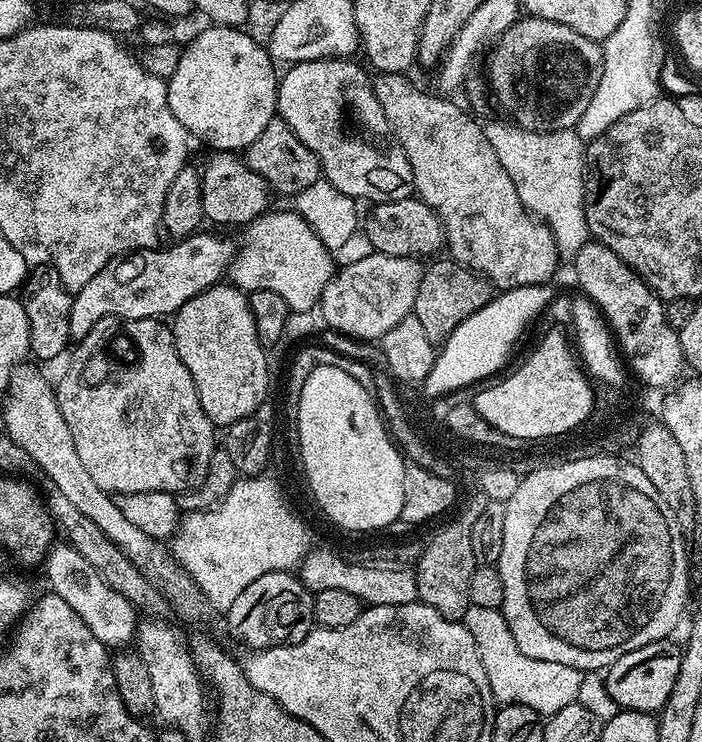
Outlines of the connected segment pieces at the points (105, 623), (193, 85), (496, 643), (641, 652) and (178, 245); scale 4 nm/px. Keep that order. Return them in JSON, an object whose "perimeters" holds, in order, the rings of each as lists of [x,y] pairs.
{"perimeters":[[[[60,542],[49,548],[42,568],[43,571],[48,571],[48,584],[52,587],[49,589],[55,596],[65,600],[70,610],[74,610],[74,614],[78,614],[78,618],[86,622],[86,626],[90,626],[90,634],[94,634],[94,638],[98,638],[98,642],[102,642],[105,648],[124,650],[135,641],[138,627],[137,609],[132,607],[129,600],[122,598],[118,590],[106,586],[94,566],[90,566],[90,562],[86,562],[86,558],[82,558],[82,554],[78,554],[78,550],[74,550],[71,544]]],[[[208,26],[205,32],[200,32],[188,45],[183,45],[180,57],[178,58],[178,70],[174,70],[174,74],[166,82],[168,85],[168,101],[170,102],[170,110],[174,110],[174,118],[178,118],[178,122],[182,122],[182,126],[186,126],[189,137],[201,140],[204,144],[209,144],[209,149],[219,150],[221,152],[236,152],[237,150],[246,150],[254,142],[254,138],[258,138],[258,134],[262,134],[262,130],[266,130],[268,123],[277,115],[276,111],[276,86],[278,83],[278,68],[271,56],[268,55],[267,47],[263,43],[260,44],[252,36],[247,36],[247,31],[239,28],[221,28],[219,26]]],[[[469,604],[462,623],[466,630],[470,630],[470,638],[474,638],[482,670],[486,670],[486,682],[490,682],[493,701],[501,705],[530,706],[530,710],[544,718],[553,716],[562,710],[562,706],[577,703],[578,686],[582,686],[585,673],[574,666],[562,666],[562,662],[542,662],[542,658],[522,654],[501,609]]],[[[675,639],[655,640],[646,646],[638,646],[638,650],[630,650],[630,654],[622,654],[613,664],[608,665],[603,673],[604,685],[614,698],[617,709],[627,710],[629,712],[646,712],[649,714],[659,713],[663,708],[666,698],[670,698],[670,690],[674,690],[674,682],[678,678],[680,669],[680,657],[682,655],[681,645],[675,644]]],[[[197,231],[183,240],[169,243],[165,252],[146,248],[139,252],[129,252],[102,266],[102,270],[98,270],[98,274],[94,274],[86,286],[75,289],[70,310],[71,339],[84,342],[104,322],[99,320],[107,316],[121,316],[124,322],[171,317],[186,302],[190,302],[190,298],[205,292],[213,284],[221,283],[222,277],[232,265],[234,244],[232,248],[230,241],[204,231]]]]}

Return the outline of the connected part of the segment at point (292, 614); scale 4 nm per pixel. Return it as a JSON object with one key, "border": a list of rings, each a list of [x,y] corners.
{"border":[[[287,572],[262,574],[258,582],[250,582],[226,610],[228,628],[236,640],[249,644],[249,649],[281,648],[283,644],[297,644],[314,627],[312,619],[313,593],[301,582],[299,575]]]}

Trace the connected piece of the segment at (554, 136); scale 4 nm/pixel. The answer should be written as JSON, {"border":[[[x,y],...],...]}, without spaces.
{"border":[[[492,120],[489,124],[483,125],[486,142],[490,142],[490,146],[494,146],[494,154],[498,154],[498,162],[502,162],[502,170],[506,170],[506,174],[510,174],[510,182],[514,182],[514,190],[518,190],[518,198],[522,198],[522,202],[527,206],[529,212],[536,219],[544,221],[547,228],[554,234],[556,251],[560,253],[561,257],[575,258],[578,250],[582,250],[582,246],[589,243],[590,240],[584,213],[585,141],[581,140],[579,134],[574,130],[531,132],[525,128],[519,128],[514,123],[500,120]]]}

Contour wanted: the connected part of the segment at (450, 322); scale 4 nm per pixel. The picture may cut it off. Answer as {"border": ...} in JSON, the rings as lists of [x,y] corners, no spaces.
{"border":[[[451,258],[437,259],[437,264],[429,263],[424,270],[424,277],[418,286],[418,298],[414,298],[412,311],[422,322],[426,330],[426,338],[437,346],[444,345],[454,330],[470,318],[478,310],[482,310],[494,297],[494,289],[489,280],[485,280],[478,272],[456,263]]]}

